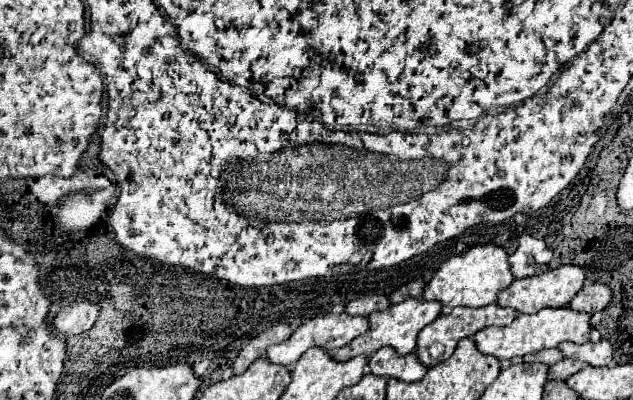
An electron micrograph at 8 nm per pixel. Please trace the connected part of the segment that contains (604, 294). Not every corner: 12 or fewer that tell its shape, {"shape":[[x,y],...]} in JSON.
{"shape":[[587,283],[569,303],[575,311],[597,313],[611,301],[605,283]]}

